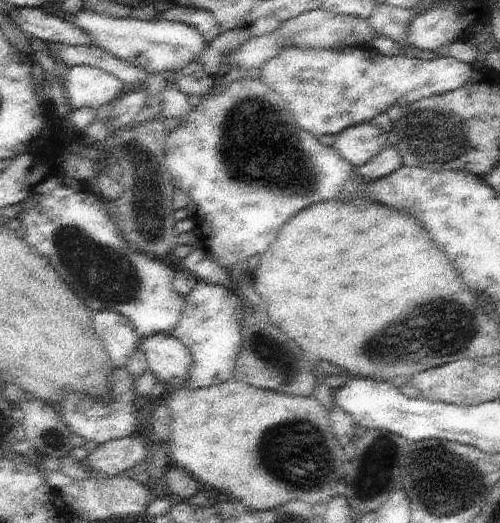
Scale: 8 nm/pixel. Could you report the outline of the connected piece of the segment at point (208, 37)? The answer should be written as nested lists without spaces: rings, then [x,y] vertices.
[[[176,5],[169,10],[162,11],[156,19],[179,21],[194,26],[204,37],[206,42],[212,42],[220,34],[220,26],[210,10],[198,10],[194,7]]]

